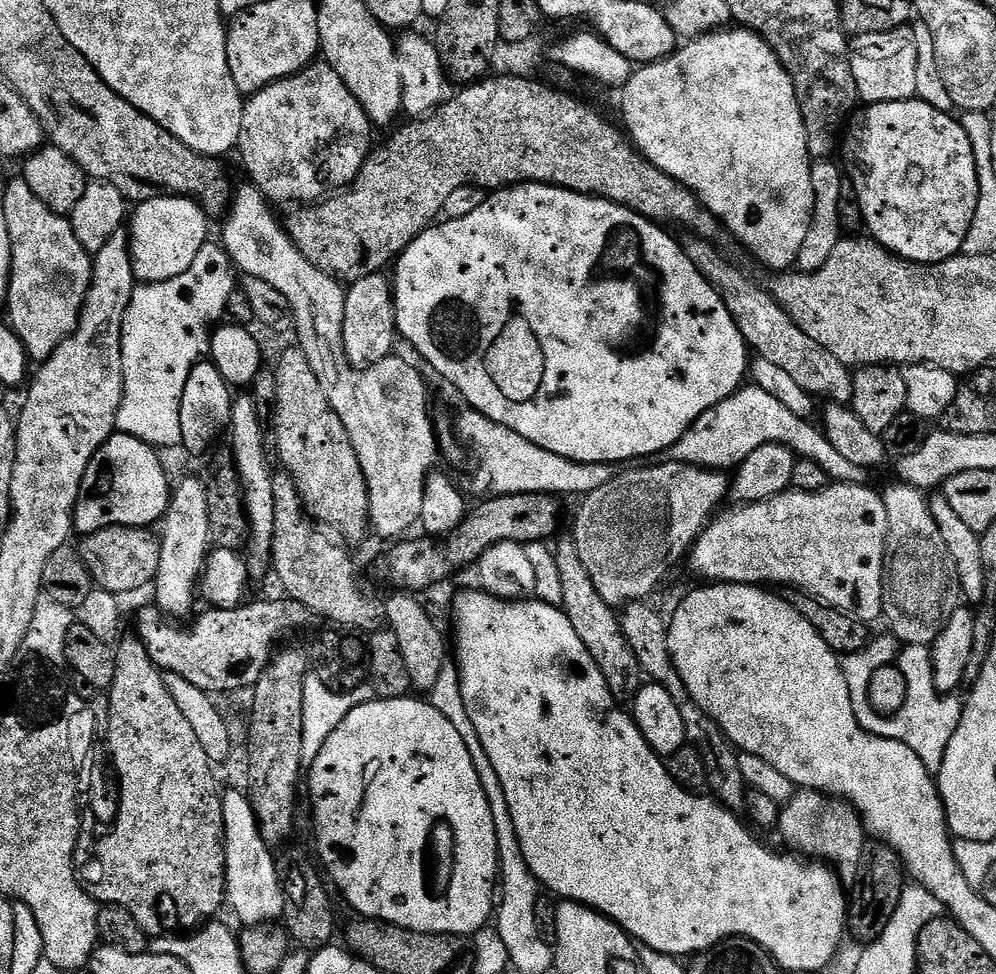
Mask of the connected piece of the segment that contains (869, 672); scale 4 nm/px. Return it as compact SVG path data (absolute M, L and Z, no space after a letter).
M891 634L873 637L866 648L861 651L845 653L840 659L842 672L850 691L851 705L858 724L874 736L890 738L910 746L918 758L933 774L939 773L942 762L946 758L946 748L950 746L950 738L954 738L954 730L958 730L958 722L962 711L962 700L959 695L945 694L934 686L934 670L932 669L932 649L926 644L909 644L903 649L898 666L902 674L906 674L906 706L897 716L879 716L870 705L869 688L874 673L895 661L898 639Z

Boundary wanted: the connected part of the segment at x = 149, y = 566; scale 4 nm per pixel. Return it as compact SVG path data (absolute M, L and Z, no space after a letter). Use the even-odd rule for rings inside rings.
M110 526L98 530L92 536L83 537L79 541L78 551L86 570L90 570L92 583L101 592L136 592L153 583L160 566L160 536L148 528L127 528L126 526Z

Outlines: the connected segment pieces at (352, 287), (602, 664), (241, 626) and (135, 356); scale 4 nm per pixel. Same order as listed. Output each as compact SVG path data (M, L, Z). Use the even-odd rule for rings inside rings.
M377 274L367 276L361 280L347 285L344 297L346 298L346 318L342 326L342 338L344 339L344 353L349 364L354 368L369 368L371 364L377 364L393 355L395 344L398 344L398 333L394 319L394 300L390 295L390 280L387 275Z
M571 535L563 536L555 541L554 551L558 562L558 574L562 577L564 613L570 618L570 626L574 626L578 638L586 642L586 650L590 650L590 658L598 662L598 670L602 670L602 678L606 678L606 686L610 686L613 698L617 702L630 702L638 694L642 683L638 658L634 650L630 650L630 642L626 642L626 634L622 634L617 609L607 604L602 594L598 594L594 582L590 582L590 574L586 574L586 566L582 566L582 558L578 558L575 539Z
M287 598L280 600L260 600L257 604L245 603L238 608L212 608L204 612L200 617L197 615L191 621L192 628L179 628L175 619L169 618L155 606L144 608L136 616L136 628L142 643L150 654L150 658L156 663L161 672L167 674L173 672L178 678L186 678L186 682L194 682L198 690L209 694L216 692L240 692L255 688L258 678L266 670L274 653L277 651L279 642L283 636L291 632L300 632L310 621L310 613L298 602Z
M209 242L198 250L194 266L178 278L170 278L157 284L140 284L130 298L130 306L122 322L122 374L124 375L124 397L118 410L119 431L151 444L157 450L177 447L182 438L182 390L186 390L186 378L190 370L205 359L210 348L210 333L219 316L228 311L230 294L237 291L238 276L228 253L219 243Z

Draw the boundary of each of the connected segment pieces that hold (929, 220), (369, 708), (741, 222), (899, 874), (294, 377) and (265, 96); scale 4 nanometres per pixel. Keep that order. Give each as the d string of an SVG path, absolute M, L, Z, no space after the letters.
M915 98L870 104L863 110L857 111L847 121L846 131L842 136L842 153L844 152L842 164L846 169L847 179L856 192L856 203L859 204L864 215L864 228L867 235L877 240L882 247L893 252L895 256L900 256L903 260L913 260L915 264L937 264L943 260L949 260L951 256L961 255L966 242L966 234L974 222L974 210L978 206L978 170L974 162L974 146L970 146L970 138L966 138L966 130L960 124L959 119L952 112L934 110L934 106Z
M411 695L403 696L397 700L374 698L354 710L350 710L350 714L346 714L346 718L342 718L342 722L338 722L338 730L334 730L334 734L330 734L330 738L326 738L326 746L322 746L322 754L318 754L318 758L310 766L309 772L312 773L309 776L307 773L306 788L308 784L308 792L312 795L312 820L316 823L316 848L320 851L321 860L319 860L319 863L322 865L322 868L322 863L324 863L325 869L323 868L323 871L326 873L327 879L331 881L334 888L334 883L336 883L336 888L344 895L345 902L356 911L353 913L359 914L361 917L370 920L384 920L388 924L396 924L399 928L409 928L415 932L441 932L442 934L458 934L459 936L471 937L493 919L494 905L498 900L500 855L498 854L498 834L494 830L494 814L490 814L490 802L486 798L486 790L482 790L482 778L478 778L478 770L474 770L474 758L470 758L470 750L466 750L466 742L462 742L462 734L458 734L458 729L447 720L446 714L438 711L427 699L412 699Z
M739 26L727 30L710 32L707 36L699 36L677 47L665 60L637 67L622 89L624 97L620 100L620 108L624 111L624 124L627 135L641 156L658 170L662 170L670 178L674 178L682 186L686 186L698 197L705 210L720 221L723 231L729 232L754 259L772 270L788 270L798 258L798 250L802 250L802 241L806 238L806 230L810 230L810 222L814 214L814 182L812 166L814 158L808 153L806 126L802 118L802 110L798 106L798 94L787 68L774 54L774 50L756 32Z
M869 843L862 854L856 883L850 892L847 931L851 935L853 932L858 939L864 940L863 942L879 938L886 926L890 926L890 918L894 918L894 910L898 910L898 902L905 887L906 869L897 852L889 844Z
M299 346L291 347L274 365L278 382L274 405L276 452L284 463L283 471L292 477L300 491L309 517L321 525L329 524L324 526L333 533L341 532L349 545L360 544L364 535L369 535L370 521L368 487L358 454L350 442L350 434L346 434L346 426L342 426L338 414L334 414L322 390L322 382L318 382L318 374L314 374L306 354L302 354Z
M313 62L293 76L282 78L247 97L238 153L248 171L247 179L255 184L265 200L273 205L292 204L297 200L297 205L311 206L347 189L360 175L373 147L372 132L374 125L366 110L358 98L350 94L342 78L338 78L327 62Z

